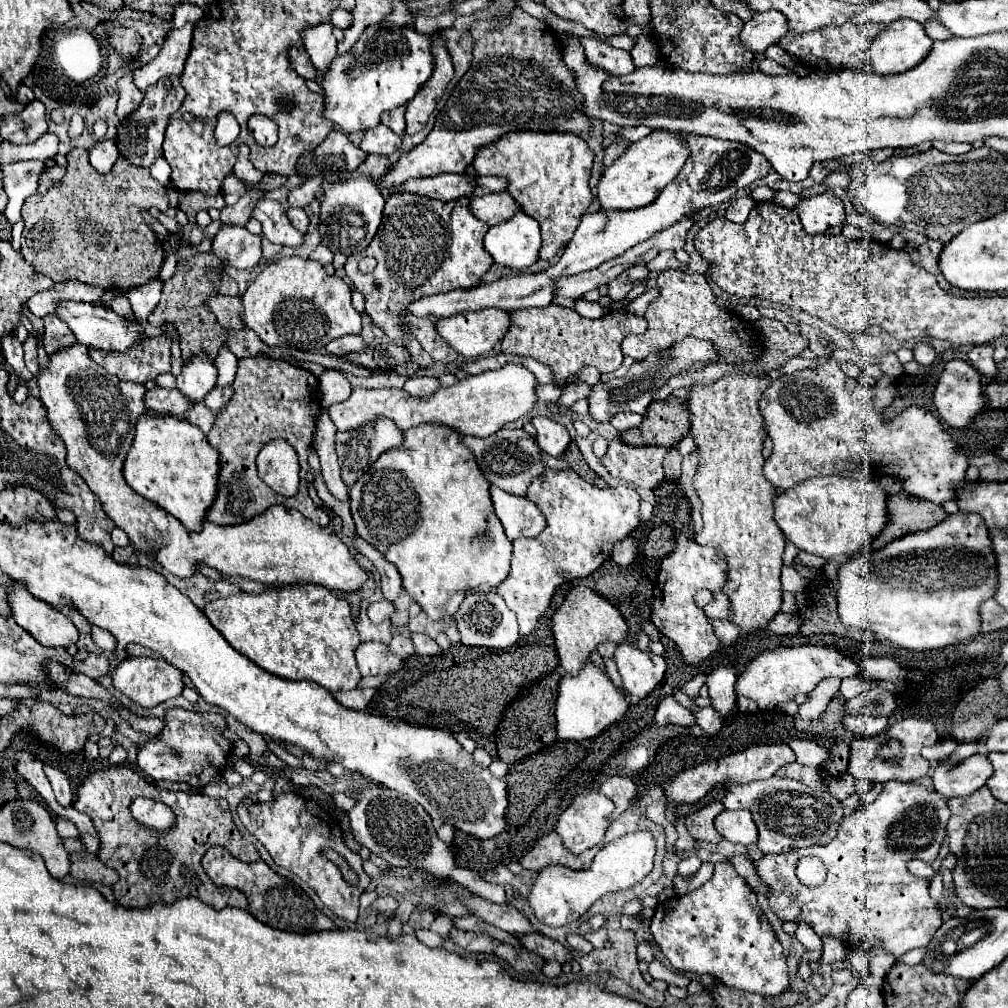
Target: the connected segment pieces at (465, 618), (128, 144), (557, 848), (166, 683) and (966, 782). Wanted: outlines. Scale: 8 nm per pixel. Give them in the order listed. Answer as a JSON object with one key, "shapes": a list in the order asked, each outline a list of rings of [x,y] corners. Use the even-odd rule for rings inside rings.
{"shapes":[[[[470,592],[466,594],[458,614],[452,616],[462,638],[462,644],[474,648],[508,648],[518,640],[518,624],[514,612],[504,604],[496,592]]],[[[166,76],[160,78],[156,82],[156,86],[148,88],[144,94],[142,104],[138,106],[138,110],[120,120],[118,126],[118,134],[116,134],[116,146],[122,158],[126,158],[132,166],[140,166],[140,168],[150,168],[154,164],[156,158],[162,156],[162,140],[164,140],[164,130],[168,126],[170,116],[182,106],[186,98],[186,90],[180,84],[180,76]]],[[[550,832],[550,834],[544,834],[542,838],[538,838],[536,844],[532,846],[532,850],[522,856],[520,864],[522,864],[522,868],[532,870],[532,872],[540,872],[548,864],[562,864],[572,870],[582,870],[580,858],[576,854],[570,854],[570,850],[566,850],[560,834],[556,834],[556,832]]],[[[146,656],[138,658],[126,658],[116,670],[114,670],[114,686],[126,694],[130,700],[144,708],[152,708],[160,702],[166,702],[174,696],[180,696],[184,690],[184,674],[178,672],[174,666],[166,664],[164,660],[154,660]]],[[[974,754],[970,758],[964,758],[956,764],[950,760],[940,760],[934,768],[934,790],[946,798],[952,796],[970,796],[978,788],[986,784],[986,780],[992,776],[992,764],[988,756]]]]}

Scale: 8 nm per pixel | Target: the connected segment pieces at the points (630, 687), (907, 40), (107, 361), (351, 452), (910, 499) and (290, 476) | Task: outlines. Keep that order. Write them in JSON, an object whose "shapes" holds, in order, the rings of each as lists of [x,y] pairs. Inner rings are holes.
{"shapes":[[[[626,642],[616,648],[614,660],[618,664],[624,690],[632,696],[632,700],[642,700],[650,694],[666,672],[666,662],[662,656],[642,652],[638,646]]],[[[914,20],[888,24],[870,44],[868,60],[876,74],[900,74],[920,64],[932,48],[932,38]]],[[[164,336],[146,338],[142,346],[134,346],[126,354],[90,348],[90,358],[120,380],[144,384],[156,380],[158,374],[170,372],[170,344],[172,340]]],[[[378,418],[374,426],[364,426],[352,432],[336,432],[336,448],[340,462],[346,462],[346,486],[352,486],[362,474],[370,470],[376,458],[402,444],[402,430],[390,418]]],[[[884,476],[880,484],[888,490],[888,510],[890,510],[890,522],[880,534],[878,540],[870,544],[870,548],[882,548],[884,544],[896,540],[898,536],[916,532],[916,530],[930,530],[936,524],[940,524],[948,514],[940,504],[918,500],[906,492],[902,492],[900,480],[892,476]]],[[[286,440],[268,442],[256,458],[258,476],[278,494],[294,496],[298,492],[300,472],[300,466],[296,466],[296,462],[296,452],[288,446]]]]}

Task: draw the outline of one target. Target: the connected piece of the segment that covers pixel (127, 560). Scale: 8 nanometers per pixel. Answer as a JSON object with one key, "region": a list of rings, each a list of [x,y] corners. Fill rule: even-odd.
{"region":[[[132,546],[116,548],[116,550],[112,552],[112,558],[114,558],[116,562],[120,562],[120,564],[132,564],[132,566],[138,564],[138,558],[136,558],[136,552],[134,552]]]}

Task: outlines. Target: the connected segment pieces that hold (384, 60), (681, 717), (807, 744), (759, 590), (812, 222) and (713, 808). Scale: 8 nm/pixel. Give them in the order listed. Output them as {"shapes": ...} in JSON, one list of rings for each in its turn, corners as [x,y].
{"shapes":[[[[388,22],[370,26],[360,40],[344,56],[336,56],[330,64],[322,88],[326,92],[324,116],[342,126],[342,132],[368,130],[378,126],[378,118],[384,110],[404,106],[418,94],[424,82],[434,72],[432,40],[418,34],[412,28],[400,28]]],[[[666,696],[658,708],[656,708],[656,716],[654,720],[660,724],[660,726],[666,726],[666,724],[674,724],[674,726],[692,726],[694,724],[694,716],[688,708],[680,706],[672,696]]],[[[792,740],[788,744],[790,744],[790,748],[796,754],[796,762],[802,762],[806,766],[822,768],[824,762],[830,756],[830,752],[824,746],[820,746],[816,742],[810,742],[810,740]]],[[[732,374],[708,386],[706,384],[692,386],[690,388],[692,394],[688,398],[688,410],[692,412],[690,434],[694,436],[696,448],[700,452],[700,468],[694,476],[694,486],[702,500],[702,518],[704,518],[704,528],[694,540],[704,546],[714,546],[716,552],[720,552],[726,558],[728,582],[722,588],[722,592],[730,598],[732,614],[728,620],[736,624],[742,634],[766,628],[780,612],[782,604],[780,572],[782,572],[782,552],[786,538],[772,518],[774,486],[766,480],[762,472],[764,466],[762,440],[766,436],[766,430],[764,430],[764,418],[758,410],[758,400],[762,398],[762,392],[766,390],[768,384],[770,380],[766,380],[764,374],[744,374],[744,376]]],[[[834,192],[800,200],[796,212],[800,214],[802,226],[808,234],[824,234],[832,226],[842,226],[846,218],[844,206]]],[[[716,802],[716,804],[710,804],[710,806],[698,810],[696,814],[690,814],[690,816],[684,820],[688,834],[690,834],[694,840],[720,842],[722,836],[720,836],[718,830],[714,828],[714,818],[716,818],[722,810],[724,810],[722,804]]]]}

